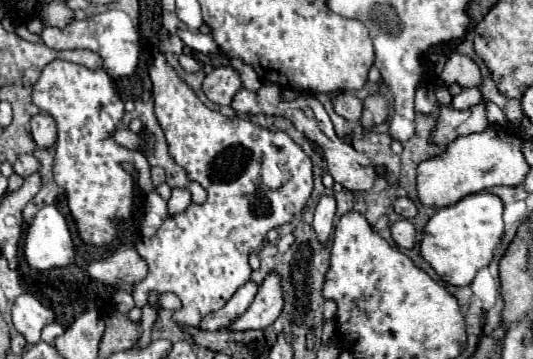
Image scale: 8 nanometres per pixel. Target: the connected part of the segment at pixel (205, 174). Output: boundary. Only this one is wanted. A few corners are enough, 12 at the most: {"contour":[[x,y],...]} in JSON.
{"contour":[[149,62],[173,160],[207,202],[137,252],[137,306],[197,326],[313,192],[285,132],[209,110]]}

